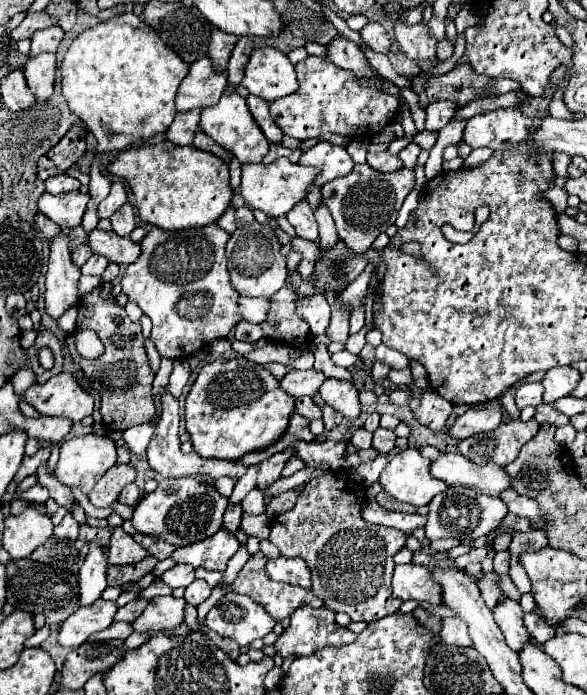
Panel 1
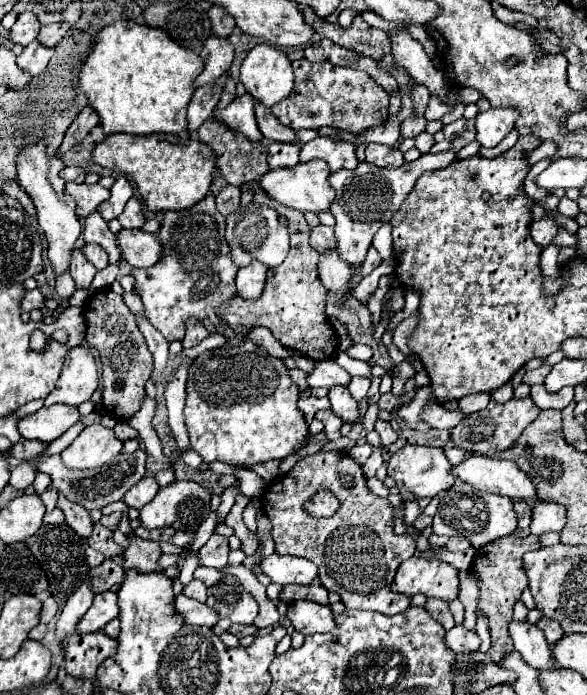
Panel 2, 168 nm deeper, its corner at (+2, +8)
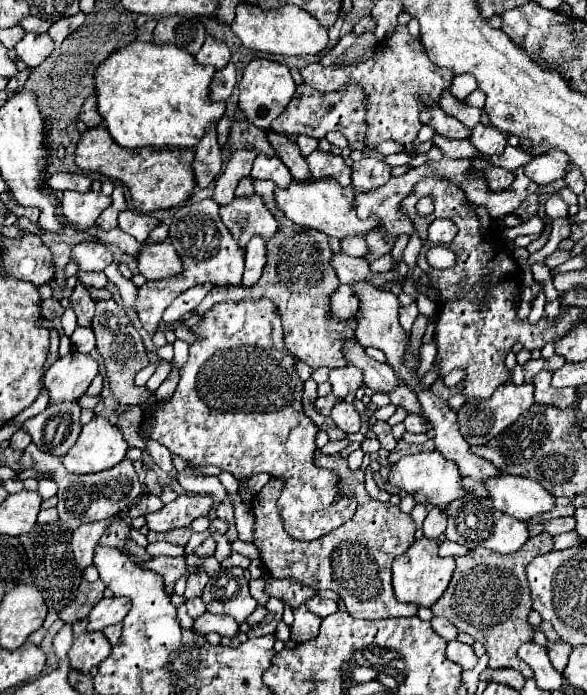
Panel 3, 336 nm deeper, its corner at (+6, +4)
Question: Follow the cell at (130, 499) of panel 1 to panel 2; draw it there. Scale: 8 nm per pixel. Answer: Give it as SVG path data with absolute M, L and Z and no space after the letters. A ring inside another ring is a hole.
M144 477L140 483L136 483L128 495L124 497L124 503L128 507L134 507L134 509L142 509L146 503L150 503L154 497L156 497L156 491L160 489L160 485L156 483L154 477Z

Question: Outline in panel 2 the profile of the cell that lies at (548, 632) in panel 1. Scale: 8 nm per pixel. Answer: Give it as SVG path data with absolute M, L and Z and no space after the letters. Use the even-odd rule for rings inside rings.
M544 617L538 625L540 625L540 629L544 631L544 635L546 635L546 639L548 639L550 645L558 643L558 641L564 637L564 631L562 631L560 623L556 623L556 621L552 621L552 619L546 619L546 617Z

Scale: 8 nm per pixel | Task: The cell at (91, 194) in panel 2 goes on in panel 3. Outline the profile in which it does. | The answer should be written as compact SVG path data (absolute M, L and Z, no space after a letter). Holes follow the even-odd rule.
M64 191L62 193L62 213L64 217L78 229L78 231L90 231L98 219L98 215L110 207L112 199L106 197L102 191Z

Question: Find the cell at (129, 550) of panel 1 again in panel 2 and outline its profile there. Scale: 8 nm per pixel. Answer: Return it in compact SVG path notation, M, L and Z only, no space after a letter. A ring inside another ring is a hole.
M128 537L130 547L124 551L122 557L122 567L136 567L140 571L162 571L162 567L158 565L158 559L162 555L160 545L156 541L148 541L148 539L140 539L140 537Z

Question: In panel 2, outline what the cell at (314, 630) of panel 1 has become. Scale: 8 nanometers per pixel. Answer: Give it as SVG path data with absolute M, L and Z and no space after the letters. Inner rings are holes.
M296 601L288 605L288 619L292 627L302 635L328 633L334 629L332 609L328 605L318 605L312 601Z

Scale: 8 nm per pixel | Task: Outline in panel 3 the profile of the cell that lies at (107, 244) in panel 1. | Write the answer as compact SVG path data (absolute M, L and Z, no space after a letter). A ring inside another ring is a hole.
M144 243L136 255L138 273L146 279L166 279L180 273L180 257L172 243Z

